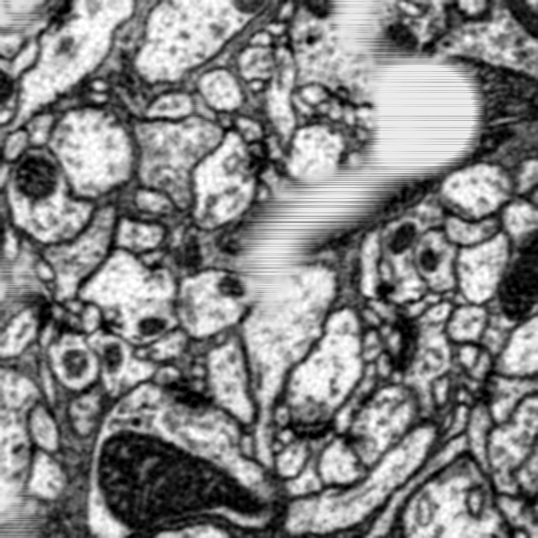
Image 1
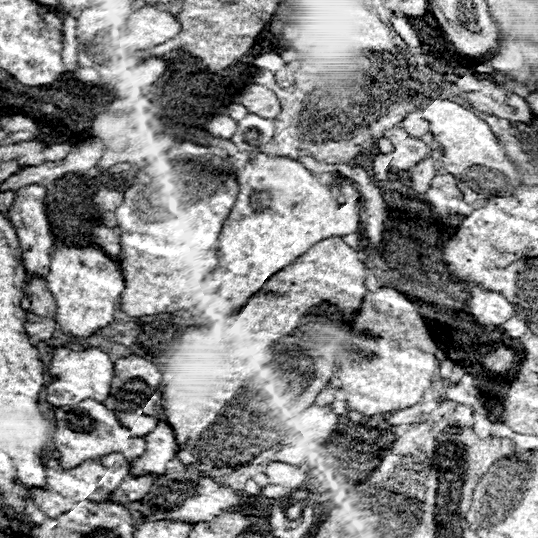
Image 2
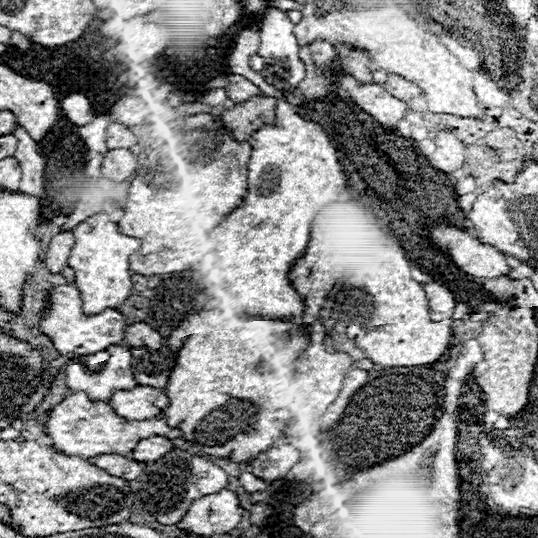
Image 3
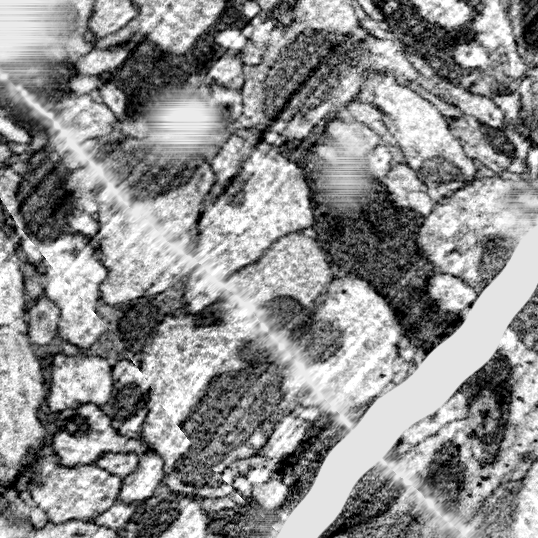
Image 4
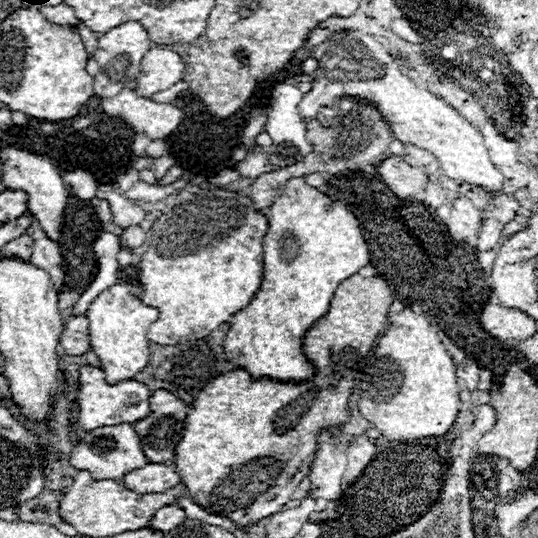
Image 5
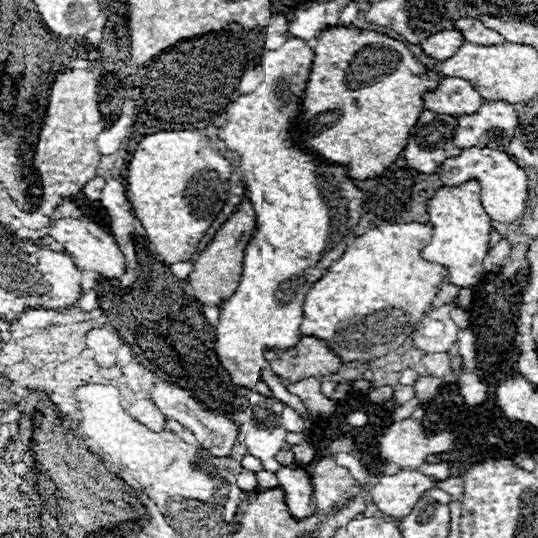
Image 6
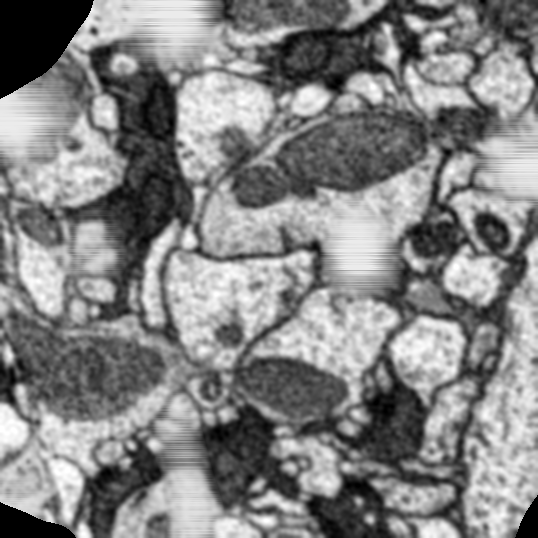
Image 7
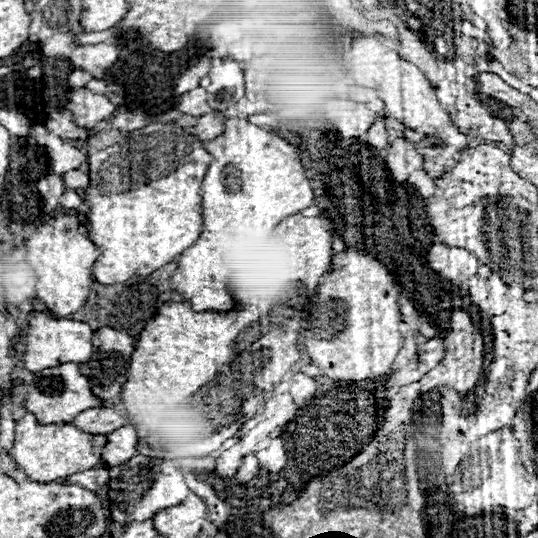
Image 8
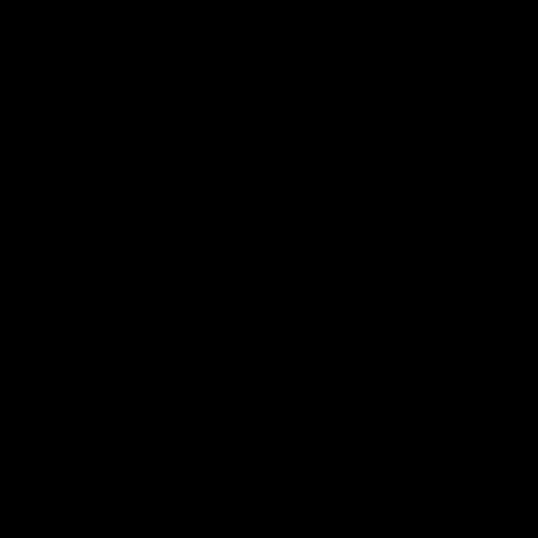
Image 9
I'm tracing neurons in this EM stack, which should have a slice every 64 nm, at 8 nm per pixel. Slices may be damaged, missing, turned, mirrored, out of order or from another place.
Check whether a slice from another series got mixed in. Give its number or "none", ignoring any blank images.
1

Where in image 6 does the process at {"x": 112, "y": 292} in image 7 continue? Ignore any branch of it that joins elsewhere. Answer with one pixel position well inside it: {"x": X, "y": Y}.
{"x": 217, "y": 433}

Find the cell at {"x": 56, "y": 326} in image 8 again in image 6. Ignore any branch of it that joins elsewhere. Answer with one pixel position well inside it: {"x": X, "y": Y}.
{"x": 503, "y": 185}

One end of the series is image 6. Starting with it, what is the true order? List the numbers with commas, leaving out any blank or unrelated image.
6, 3, 5, 8, 4, 2, 7

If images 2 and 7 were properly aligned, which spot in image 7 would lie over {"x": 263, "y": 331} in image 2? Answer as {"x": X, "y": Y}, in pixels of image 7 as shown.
{"x": 312, "y": 209}

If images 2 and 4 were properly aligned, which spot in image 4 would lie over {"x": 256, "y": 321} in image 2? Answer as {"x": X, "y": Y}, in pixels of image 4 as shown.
{"x": 228, "y": 321}

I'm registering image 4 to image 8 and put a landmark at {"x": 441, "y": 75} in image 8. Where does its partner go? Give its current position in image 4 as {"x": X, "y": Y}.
{"x": 447, "y": 105}

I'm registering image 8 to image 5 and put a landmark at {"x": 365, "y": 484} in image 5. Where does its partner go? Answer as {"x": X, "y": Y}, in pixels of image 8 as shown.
{"x": 307, "y": 422}

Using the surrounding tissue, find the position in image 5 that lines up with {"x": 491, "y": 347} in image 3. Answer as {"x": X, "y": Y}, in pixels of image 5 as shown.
{"x": 498, "y": 411}

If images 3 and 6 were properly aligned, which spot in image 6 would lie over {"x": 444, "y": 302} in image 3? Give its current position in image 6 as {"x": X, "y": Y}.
{"x": 110, "y": 195}

